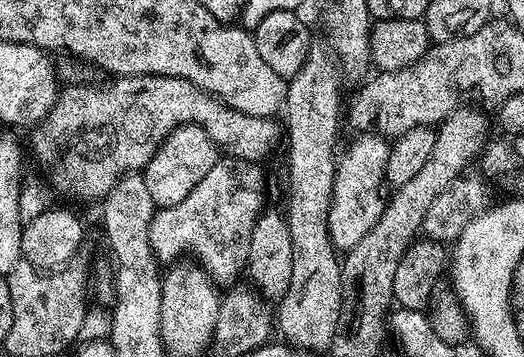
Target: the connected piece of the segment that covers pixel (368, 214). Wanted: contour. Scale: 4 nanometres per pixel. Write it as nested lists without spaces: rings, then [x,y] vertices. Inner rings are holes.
[[[359,136],[351,144],[347,157],[338,161],[335,170],[335,185],[331,195],[331,209],[327,219],[327,229],[331,235],[331,243],[336,249],[346,250],[357,246],[369,230],[381,218],[385,196],[379,191],[385,188],[387,179],[387,159],[392,150],[379,136]]]

